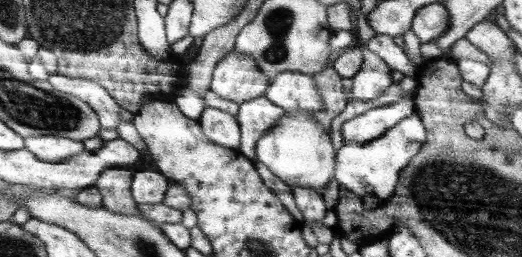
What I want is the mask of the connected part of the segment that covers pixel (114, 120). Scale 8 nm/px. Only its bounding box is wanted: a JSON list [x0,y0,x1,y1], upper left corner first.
[49,73,134,129]

